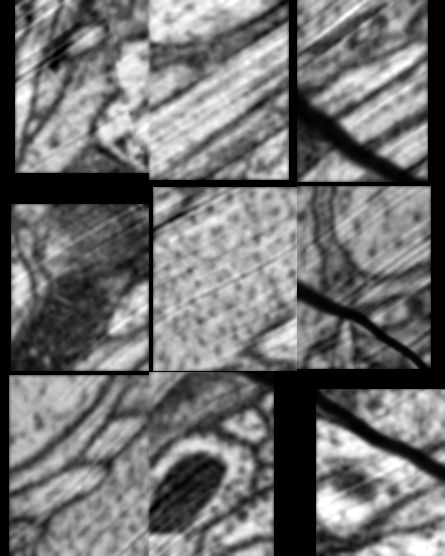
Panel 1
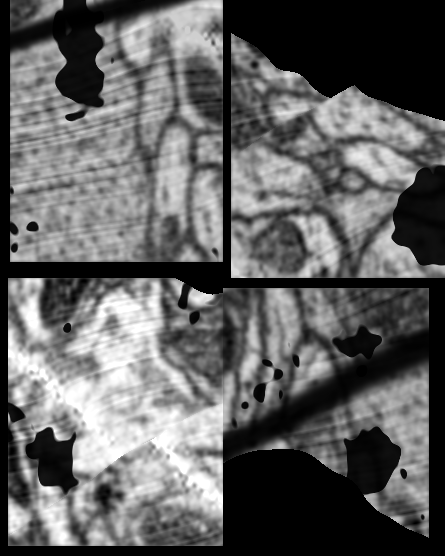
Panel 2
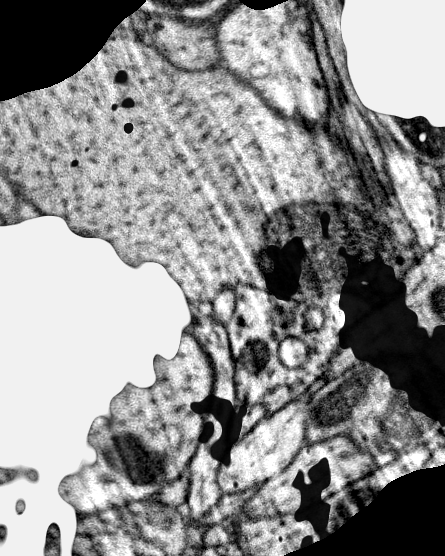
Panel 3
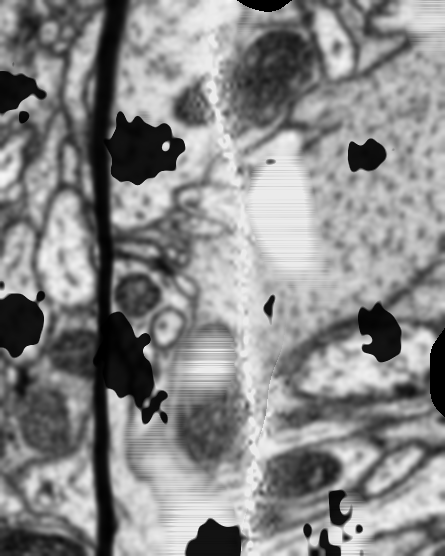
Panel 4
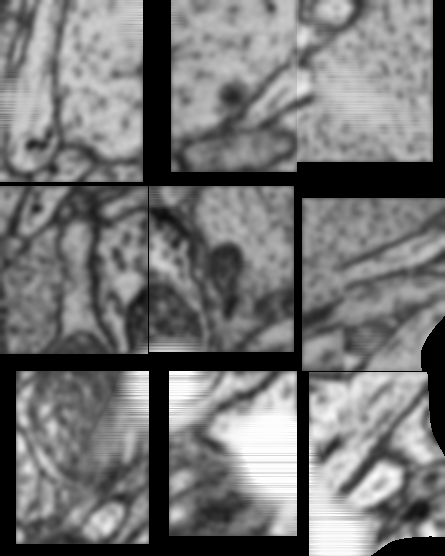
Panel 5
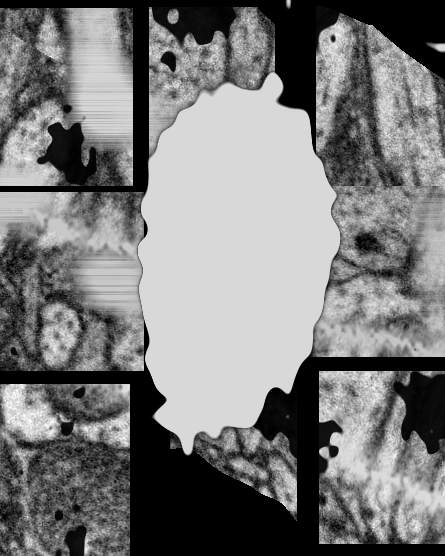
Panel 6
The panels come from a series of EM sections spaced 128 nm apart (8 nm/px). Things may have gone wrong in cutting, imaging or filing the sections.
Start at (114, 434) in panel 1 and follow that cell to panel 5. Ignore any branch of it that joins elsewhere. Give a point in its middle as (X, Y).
(331, 10)

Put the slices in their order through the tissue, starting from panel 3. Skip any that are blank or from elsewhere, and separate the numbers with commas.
3, 4, 2, 5, 6, 1

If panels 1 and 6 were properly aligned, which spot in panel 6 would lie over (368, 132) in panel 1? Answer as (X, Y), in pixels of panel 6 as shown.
(357, 154)

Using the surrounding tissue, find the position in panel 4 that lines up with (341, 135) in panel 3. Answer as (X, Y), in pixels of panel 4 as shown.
(301, 401)

